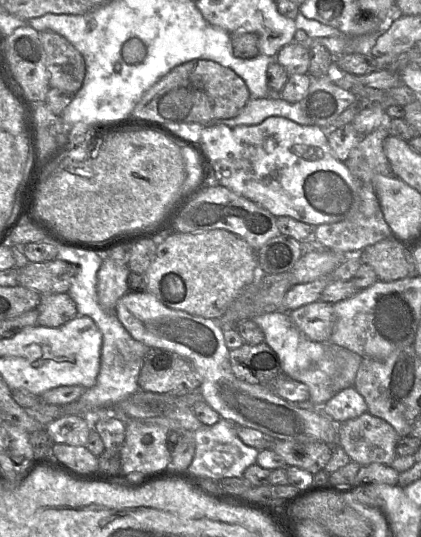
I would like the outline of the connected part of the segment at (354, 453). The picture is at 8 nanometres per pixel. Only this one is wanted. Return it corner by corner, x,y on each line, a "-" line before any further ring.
367,411
339,424
336,444
345,450
351,461
361,466
372,463
390,465
397,456
396,445
399,439
399,435
389,423

